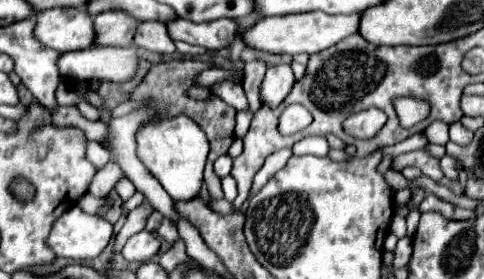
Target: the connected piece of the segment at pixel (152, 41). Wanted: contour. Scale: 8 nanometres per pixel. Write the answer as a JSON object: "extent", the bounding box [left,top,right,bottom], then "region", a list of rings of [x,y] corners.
{"extent":[134,21,174,53],"region":[[[142,21],[134,35],[134,45],[156,53],[174,53],[174,41],[168,37],[166,25],[156,21]]]}

